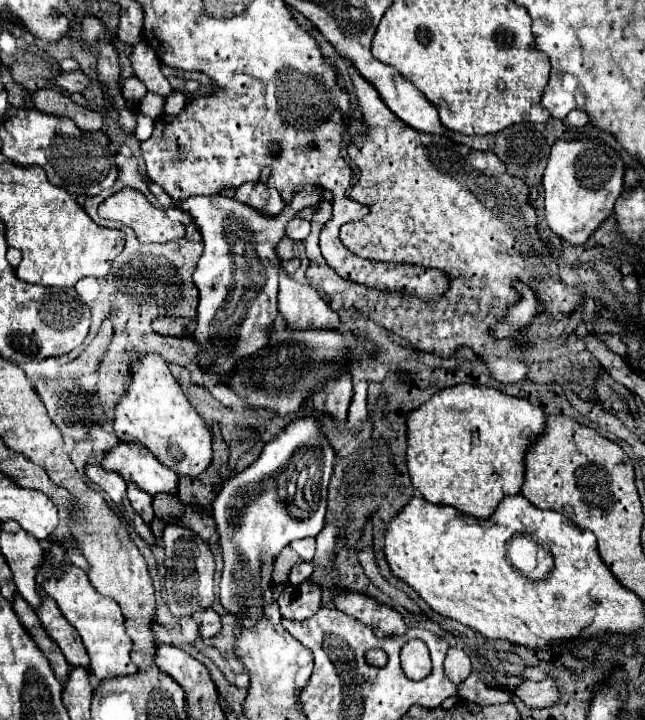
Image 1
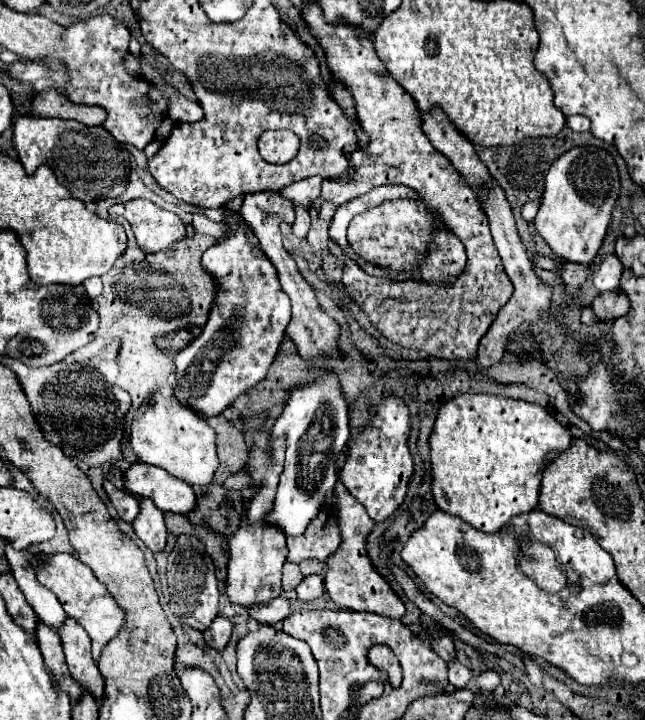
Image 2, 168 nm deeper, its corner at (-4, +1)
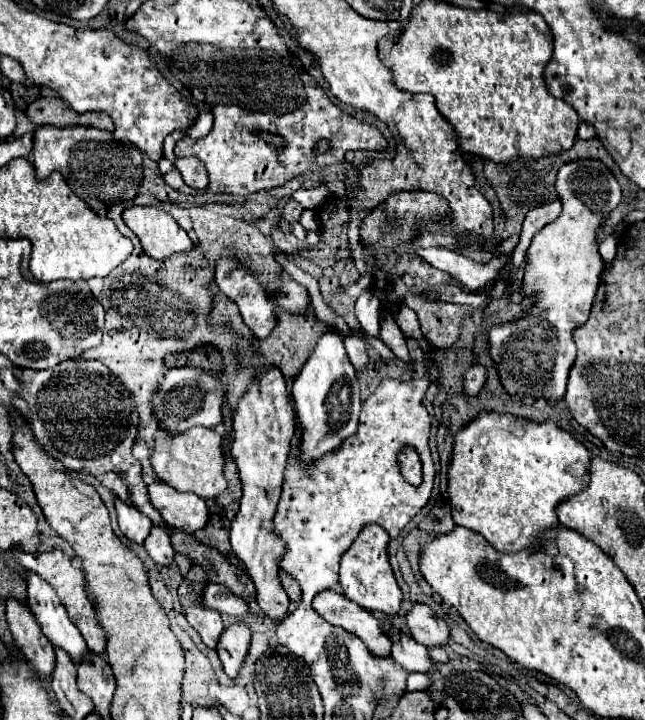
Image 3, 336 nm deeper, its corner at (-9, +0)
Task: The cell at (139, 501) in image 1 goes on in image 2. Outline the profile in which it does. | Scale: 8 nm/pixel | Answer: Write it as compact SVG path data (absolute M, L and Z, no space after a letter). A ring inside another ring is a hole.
M140 500L140 516L136 516L132 528L152 552L164 550L168 536L164 526L164 512L160 512L152 500Z

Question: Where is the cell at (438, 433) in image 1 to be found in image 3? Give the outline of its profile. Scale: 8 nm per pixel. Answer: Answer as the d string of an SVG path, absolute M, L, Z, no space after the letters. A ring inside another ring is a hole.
M481 413L455 435L455 449L449 465L449 499L453 521L481 533L497 551L509 553L531 549L537 545L543 531L559 527L557 507L589 483L589 465L591 455L587 447L553 421L533 423L513 415Z

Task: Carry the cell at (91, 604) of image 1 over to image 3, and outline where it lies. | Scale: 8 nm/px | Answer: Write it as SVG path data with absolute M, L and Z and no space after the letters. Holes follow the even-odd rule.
M51 549L51 551L33 551L33 553L13 551L13 559L15 559L15 563L19 563L25 571L43 577L43 579L55 589L55 593L59 595L61 603L63 603L65 609L67 609L69 619L77 625L77 629L79 629L81 635L85 637L89 649L91 649L93 653L97 653L97 655L103 653L103 651L105 651L105 633L101 633L103 629L99 627L99 623L97 623L97 619L95 619L95 607L93 607L93 603L87 599L87 591L85 591L85 573L83 573L81 569L73 567L71 561L69 561L69 557L67 557L63 551L59 551L59 549Z

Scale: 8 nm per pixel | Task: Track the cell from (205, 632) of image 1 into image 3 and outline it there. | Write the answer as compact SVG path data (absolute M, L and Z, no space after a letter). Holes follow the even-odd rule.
M233 623L223 631L217 643L217 655L223 663L225 673L231 679L237 679L239 669L249 653L249 645L251 645L251 631L245 623Z

